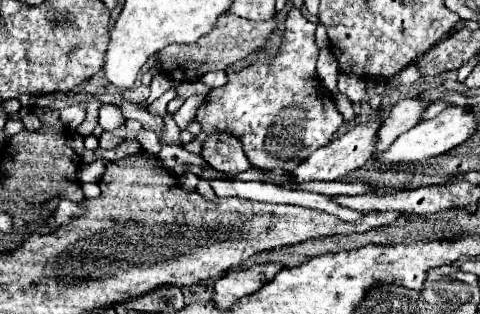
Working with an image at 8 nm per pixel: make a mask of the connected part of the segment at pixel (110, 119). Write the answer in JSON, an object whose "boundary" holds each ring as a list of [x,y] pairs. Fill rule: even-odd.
{"boundary":[[[102,105],[100,107],[100,127],[104,131],[114,131],[124,123],[124,115],[116,105]]]}

